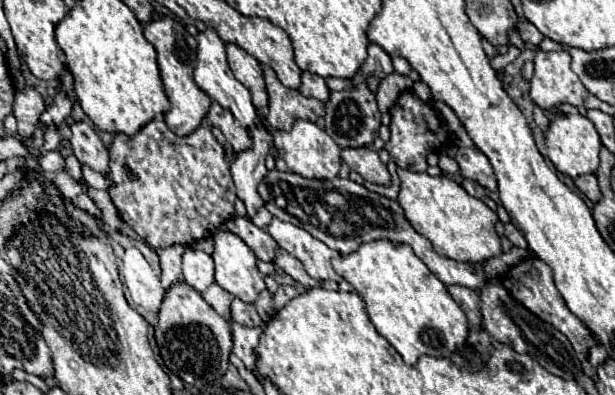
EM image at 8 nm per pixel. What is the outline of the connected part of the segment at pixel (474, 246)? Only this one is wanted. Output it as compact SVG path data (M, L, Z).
M398 170L400 176L400 194L398 202L404 208L404 214L412 228L426 236L434 250L440 256L446 256L456 262L484 262L488 258L500 256L500 236L496 234L496 212L492 212L482 200L472 198L466 194L466 190L452 178L448 176L428 176L426 172L408 172L408 170Z

